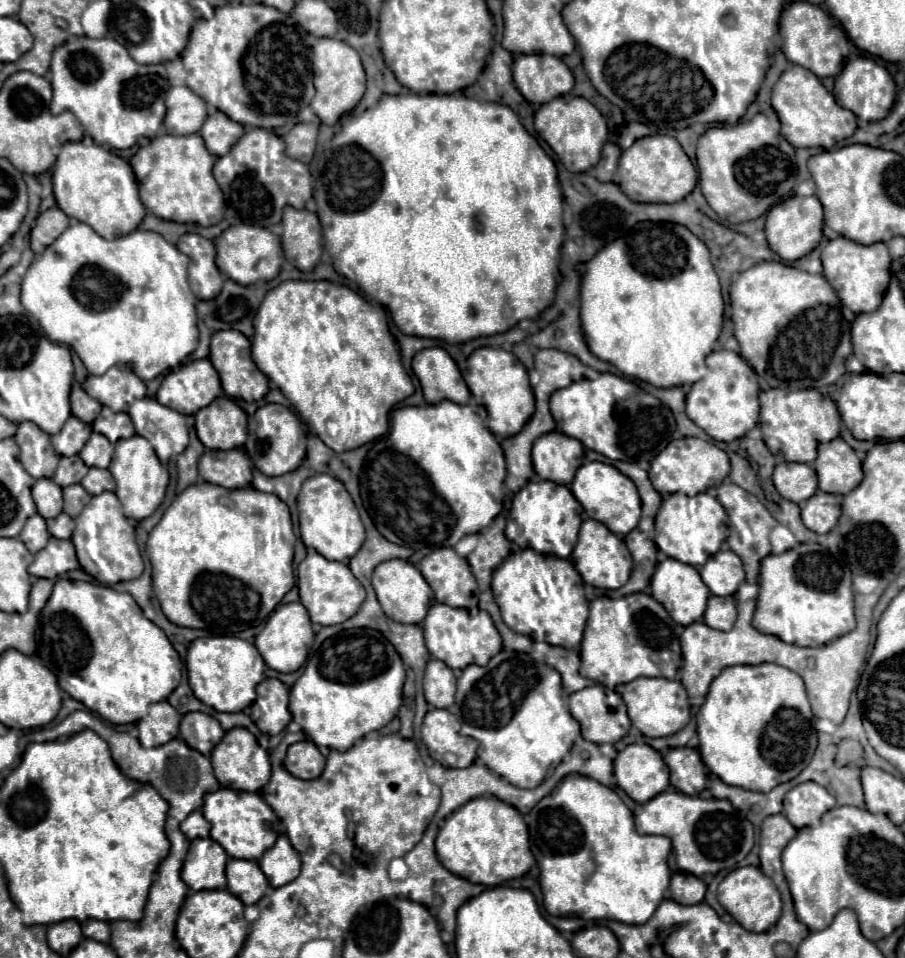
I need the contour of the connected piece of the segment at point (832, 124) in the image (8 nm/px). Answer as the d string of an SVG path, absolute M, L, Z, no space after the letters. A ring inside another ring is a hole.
M791 65L773 85L773 109L779 115L781 133L793 147L831 149L837 141L851 137L857 129L857 117L849 109L839 107L819 77L801 65Z

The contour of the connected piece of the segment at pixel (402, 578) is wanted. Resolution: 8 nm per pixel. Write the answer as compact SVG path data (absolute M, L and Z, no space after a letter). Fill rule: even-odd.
M391 559L391 561L379 563L373 571L371 583L385 615L397 623L405 623L405 625L421 623L433 603L433 591L429 583L423 579L421 571L403 559Z

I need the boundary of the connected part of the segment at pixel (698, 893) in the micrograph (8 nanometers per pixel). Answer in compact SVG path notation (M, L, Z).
M675 873L671 877L671 899L675 899L681 905L697 905L705 897L705 883L689 873Z

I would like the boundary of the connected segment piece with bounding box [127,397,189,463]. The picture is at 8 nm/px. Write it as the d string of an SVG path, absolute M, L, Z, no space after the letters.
M151 397L133 401L127 413L133 419L137 435L153 443L153 449L163 463L185 451L189 443L189 429L181 413L157 403Z

